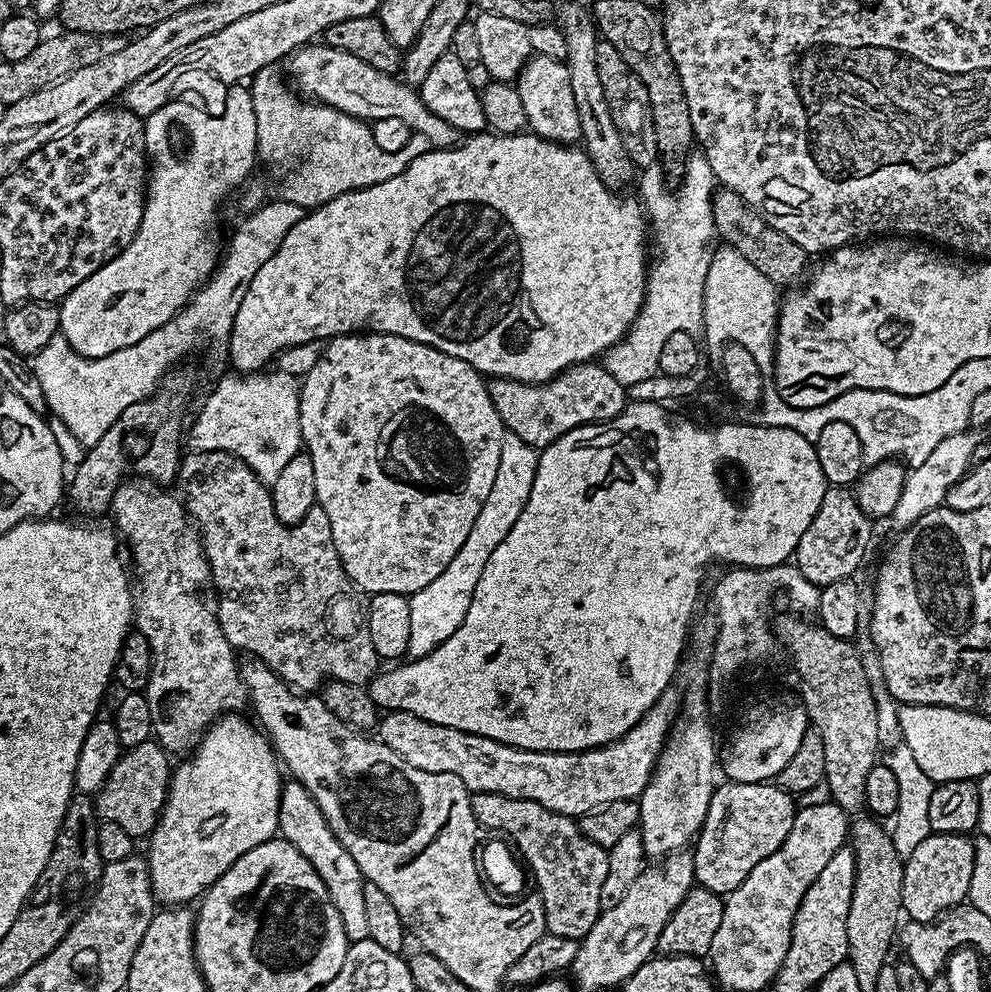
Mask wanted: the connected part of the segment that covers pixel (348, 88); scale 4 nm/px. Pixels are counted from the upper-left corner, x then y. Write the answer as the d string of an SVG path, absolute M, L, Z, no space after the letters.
M313 42L296 49L287 64L292 71L291 83L313 101L328 104L332 108L337 108L339 112L345 112L347 116L356 116L365 122L399 118L400 121L406 122L406 126L412 128L417 137L425 136L432 143L429 145L433 149L450 148L457 143L456 128L450 126L450 122L442 122L438 114L430 114L430 110L426 110L422 102L419 91L413 85L397 78L391 72L374 70L374 66L366 66L362 58L354 58L354 54L346 54L346 50L332 48L323 42Z

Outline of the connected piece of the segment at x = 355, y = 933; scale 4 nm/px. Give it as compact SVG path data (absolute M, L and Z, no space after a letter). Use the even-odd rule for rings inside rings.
M289 779L280 789L278 822L280 823L279 835L290 841L294 850L298 850L298 854L302 854L302 858L306 858L306 862L310 862L310 866L314 866L318 878L322 878L322 882L326 886L326 894L330 894L330 902L334 902L334 910L338 910L338 918L342 918L342 930L346 930L348 941L367 940L370 929L362 891L365 882L362 870L358 870L358 862L354 862L354 858L350 858L350 850L346 850L346 846L342 846L342 842L338 842L334 830L330 830L322 810L318 810L318 802L314 802L314 798L306 790L306 786L302 786L294 779Z

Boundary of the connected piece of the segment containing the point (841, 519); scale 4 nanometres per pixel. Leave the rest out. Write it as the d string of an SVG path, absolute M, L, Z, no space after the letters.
M829 487L822 506L818 506L818 514L814 514L814 522L806 526L806 534L802 534L802 542L798 542L794 553L796 569L807 580L821 586L855 577L872 544L872 524L847 487Z

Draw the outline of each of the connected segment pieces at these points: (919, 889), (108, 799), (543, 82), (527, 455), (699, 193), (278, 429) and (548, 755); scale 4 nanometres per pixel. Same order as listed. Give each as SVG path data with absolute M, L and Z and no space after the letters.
M933 832L914 849L904 862L902 874L902 906L903 915L909 921L917 924L930 924L941 916L952 911L953 908L963 905L968 900L970 877L974 874L974 840L971 835L959 836L954 833Z
M155 739L142 742L142 746L134 746L121 751L114 770L110 770L106 782L100 787L99 792L95 793L94 807L97 817L106 822L115 822L118 826L122 826L122 830L126 830L126 834L130 834L134 838L151 836L160 820L160 811L167 802L168 788L174 769L171 763L168 765L168 760L170 760L169 753L165 752L163 746L157 744Z
M533 55L516 77L514 86L520 95L520 111L524 113L531 135L569 146L580 140L582 126L578 123L578 105L574 103L570 70L565 61Z
M505 431L502 438L502 455L498 461L498 474L494 478L494 487L490 489L490 495L486 498L486 503L482 505L482 511L478 514L478 519L474 522L474 527L470 529L470 535L466 537L466 542L462 542L462 550L454 554L454 559L430 586L422 586L422 590L412 593L408 597L410 606L410 642L408 643L407 655L413 660L422 658L430 654L466 618L466 610L470 610L470 602L474 598L474 586L478 586L478 578L482 578L482 569L486 567L486 562L490 559L490 554L494 554L494 549L510 534L510 529L514 527L514 522L522 515L522 510L526 510L526 502L530 498L530 486L534 486L534 474L538 474L538 462L540 452L534 446L522 442L518 434Z
M693 151L684 161L684 177L675 185L676 192L668 192L669 185L659 163L639 173L639 184L638 198L650 225L651 243L656 243L656 256L654 252L638 318L627 337L610 348L602 360L604 368L625 388L659 373L658 357L671 334L682 332L697 337L703 333L706 274L714 253L708 243L717 239L712 196L718 181L703 152Z
M279 370L228 375L217 379L221 380L205 398L196 421L187 425L187 447L193 452L228 452L246 462L257 478L270 486L286 462L290 462L290 458L294 458L294 454L302 448L301 381Z
M669 686L623 738L585 752L522 750L494 738L426 722L426 718L418 718L409 712L391 710L379 717L378 738L390 746L394 754L406 758L410 766L418 766L418 770L462 778L473 794L489 792L515 800L538 802L538 806L546 806L546 810L579 818L610 802L639 798L650 782L656 759L680 714L681 703L682 692L676 686Z

